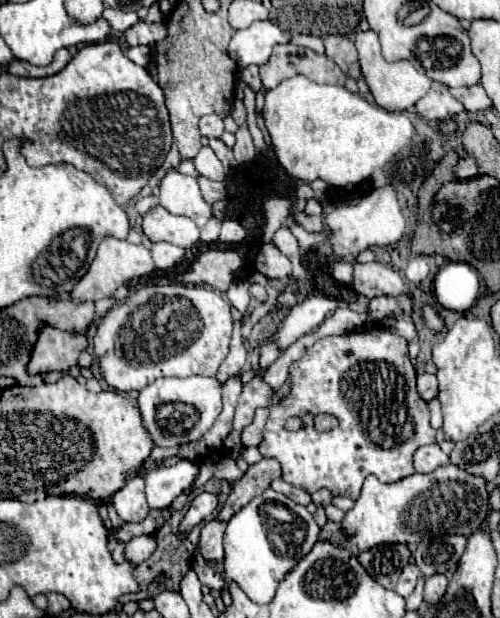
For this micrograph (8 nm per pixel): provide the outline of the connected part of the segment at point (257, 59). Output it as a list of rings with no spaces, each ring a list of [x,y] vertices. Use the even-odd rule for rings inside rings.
[[[255,21],[249,29],[241,29],[233,35],[227,53],[237,65],[235,99],[243,101],[247,87],[247,83],[241,77],[241,71],[247,69],[247,65],[265,65],[271,57],[271,49],[277,43],[287,43],[287,41],[289,41],[289,33],[279,29],[271,21]]]

